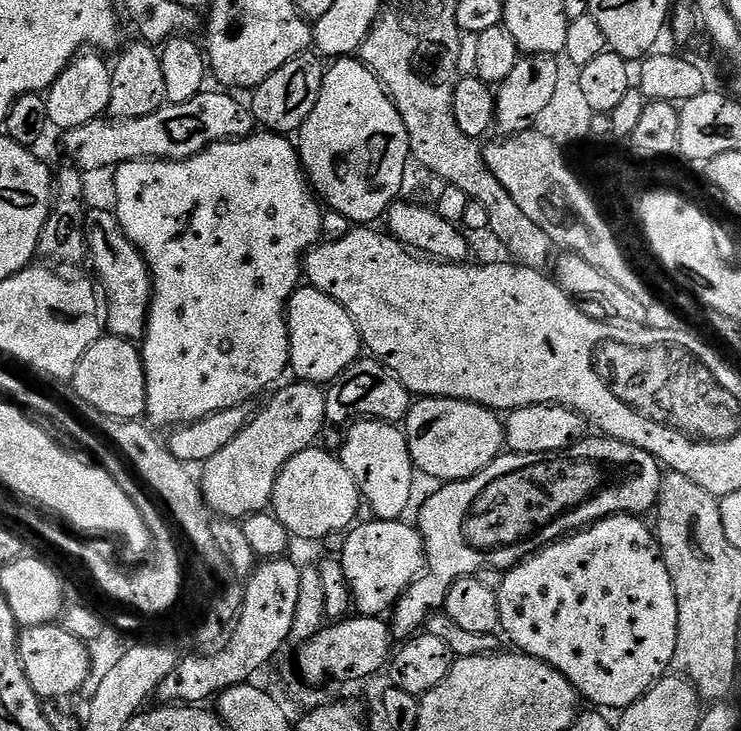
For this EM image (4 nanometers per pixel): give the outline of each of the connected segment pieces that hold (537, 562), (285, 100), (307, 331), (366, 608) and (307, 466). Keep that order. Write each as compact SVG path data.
M608 516L598 521L590 528L571 533L554 544L541 547L534 556L523 560L515 568L509 568L503 573L499 589L498 610L500 611L499 631L505 632L512 639L511 647L519 650L523 655L533 656L546 662L558 671L576 688L581 697L589 700L589 705L600 710L623 710L628 708L638 698L642 698L648 689L655 686L672 668L674 650L678 642L678 602L674 598L674 586L670 582L670 570L666 570L666 562L660 556L660 546L656 542L653 529L643 524L640 516Z
M316 54L295 56L290 62L274 70L274 74L270 74L270 78L263 80L251 93L250 111L255 123L270 132L299 133L306 118L310 118L310 110L314 110L314 102L318 102L318 94L322 94L325 71L325 61Z
M301 286L288 299L288 362L290 372L305 384L331 385L362 356L360 331L341 304L322 290Z
M377 520L357 523L343 537L344 545L338 559L351 588L355 611L362 616L379 616L391 613L403 592L420 579L424 563L424 542L415 527L399 520Z
M313 446L302 450L302 454L294 454L286 466L278 474L274 482L272 499L270 501L271 515L276 517L276 521L281 524L288 532L289 537L300 540L320 540L323 536L332 536L335 532L344 534L357 523L361 508L362 497L354 478L350 478L350 470L340 461L339 455L323 452L320 446Z

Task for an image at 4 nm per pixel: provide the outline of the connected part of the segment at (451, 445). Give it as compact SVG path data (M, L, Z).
M437 396L417 399L403 421L402 431L408 437L413 468L432 480L440 480L436 482L470 478L486 470L506 448L503 419L491 408L465 400Z

